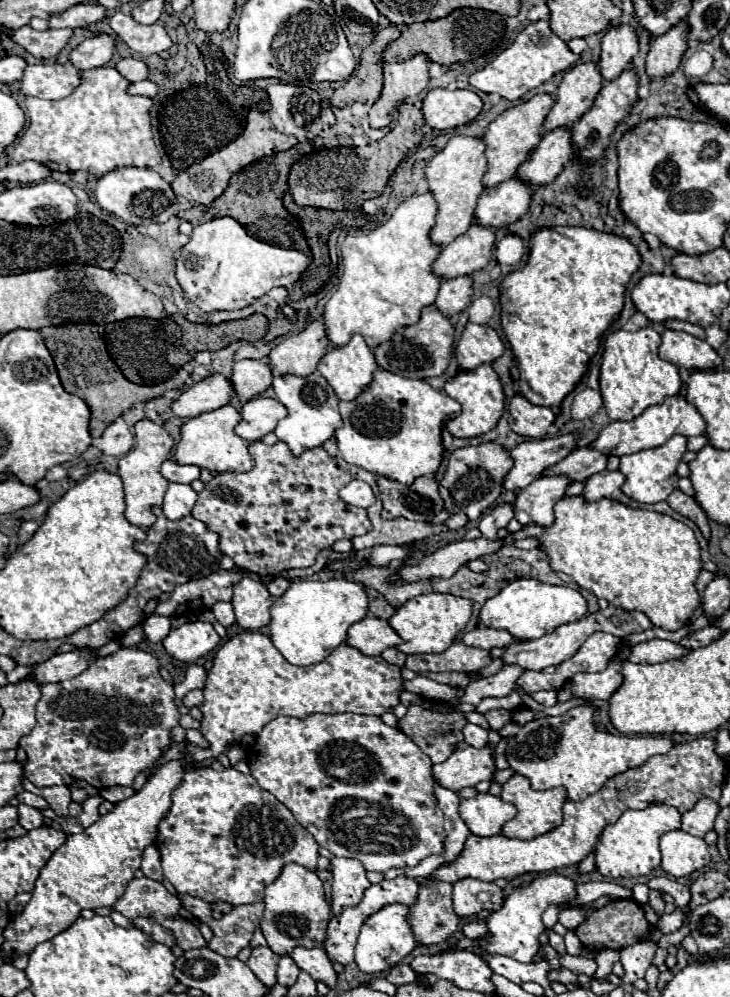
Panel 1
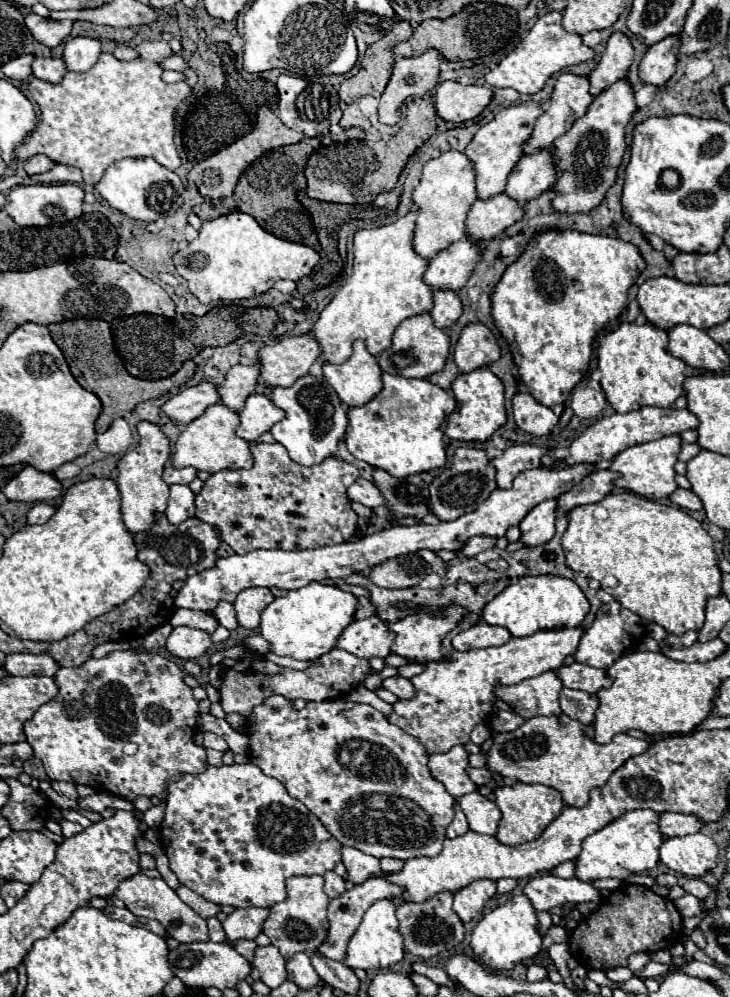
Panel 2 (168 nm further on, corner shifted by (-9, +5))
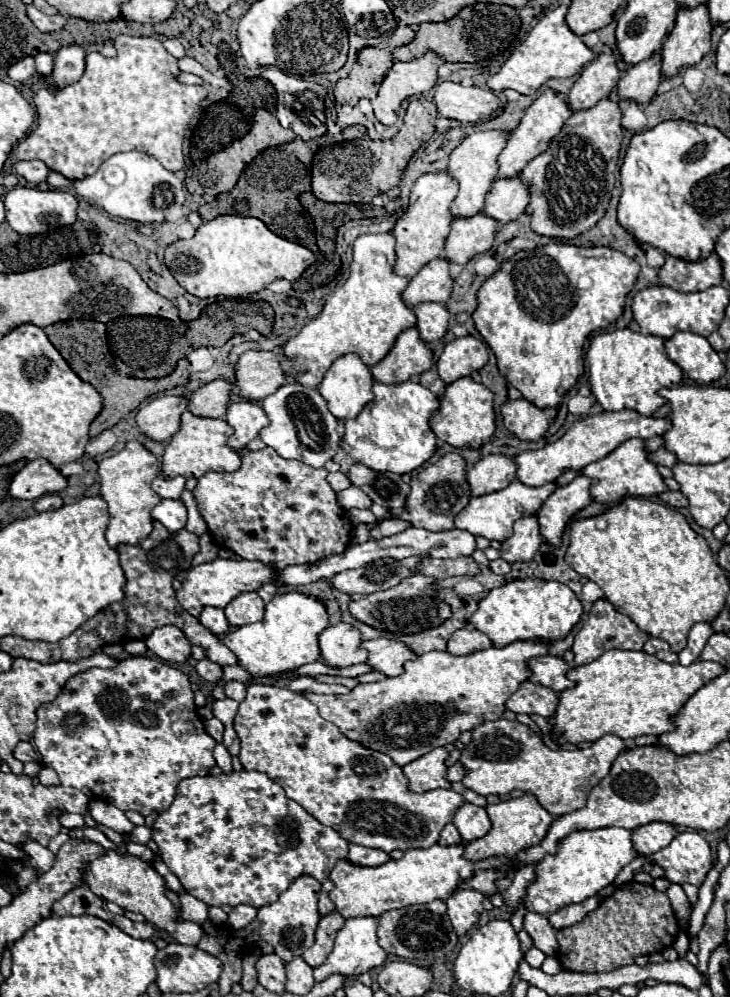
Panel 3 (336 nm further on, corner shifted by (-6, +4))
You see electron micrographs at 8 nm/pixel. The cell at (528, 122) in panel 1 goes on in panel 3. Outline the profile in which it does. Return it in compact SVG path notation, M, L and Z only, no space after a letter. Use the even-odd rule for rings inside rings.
M479 131L479 133L471 133L463 139L461 145L457 145L451 153L449 153L449 165L447 171L453 175L453 179L459 183L459 193L451 205L451 213L455 219L461 217L473 217L483 209L485 203L485 195L489 193L495 175L497 175L497 157L501 153L501 149L505 147L509 139L509 133L501 133L501 131Z

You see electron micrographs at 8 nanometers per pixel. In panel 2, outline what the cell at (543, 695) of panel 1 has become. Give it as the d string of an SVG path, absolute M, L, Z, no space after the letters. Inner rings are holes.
M562 688L560 690L560 708L566 716L580 720L582 724L588 726L588 734L592 734L592 722L596 708L600 706L598 696L582 690L572 690L572 688Z

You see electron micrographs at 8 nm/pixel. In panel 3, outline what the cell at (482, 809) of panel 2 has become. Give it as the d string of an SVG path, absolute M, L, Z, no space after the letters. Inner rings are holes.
M465 803L453 819L453 825L459 829L463 841L475 841L479 837L485 837L491 829L491 821L487 817L487 811L483 807Z

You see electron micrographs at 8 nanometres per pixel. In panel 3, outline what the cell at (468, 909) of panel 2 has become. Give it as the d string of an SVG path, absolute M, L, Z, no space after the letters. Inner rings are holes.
M457 891L453 893L445 903L447 903L447 915L453 923L453 929L457 935L465 935L477 921L479 915L483 913L483 893L479 891Z

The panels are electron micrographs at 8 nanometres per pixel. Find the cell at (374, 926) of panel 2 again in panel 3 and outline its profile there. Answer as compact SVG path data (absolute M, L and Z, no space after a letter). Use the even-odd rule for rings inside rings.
M353 917L353 919L347 919L345 925L337 931L337 937L335 937L335 943L333 943L333 951L327 957L327 961L323 965L319 965L319 967L313 967L315 981L325 981L333 973L341 973L341 975L347 975L347 977L357 977L357 975L361 975L365 971L371 971L373 967L383 965L387 953L379 947L375 929L377 929L377 919L375 917Z

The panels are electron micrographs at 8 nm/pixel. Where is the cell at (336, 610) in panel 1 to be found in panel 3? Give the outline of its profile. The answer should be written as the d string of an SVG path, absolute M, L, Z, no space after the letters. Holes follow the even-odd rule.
M293 591L285 595L275 595L265 605L263 621L241 625L235 631L229 631L227 635L223 635L221 643L235 653L237 665L245 669L253 679L273 677L295 671L305 663L317 661L321 657L317 637L327 625L329 623L325 605L315 597Z

